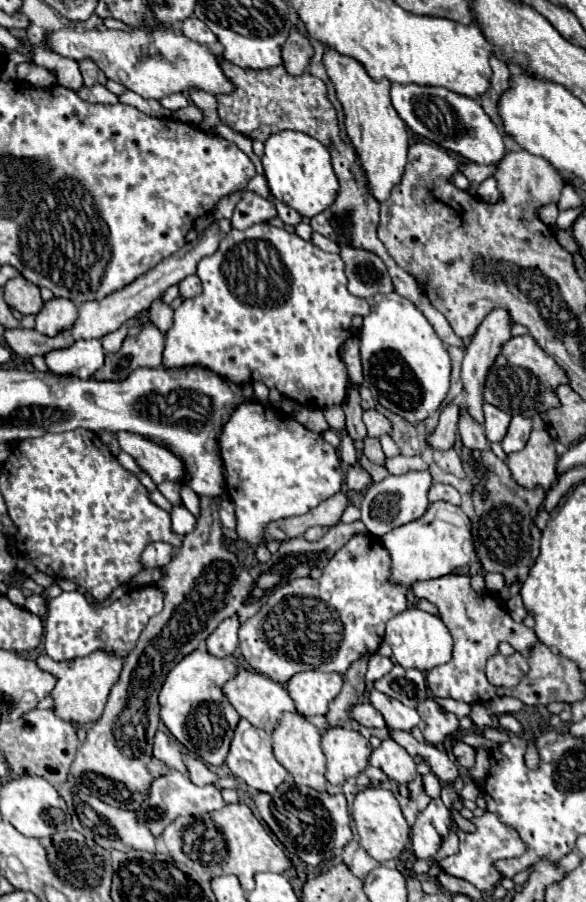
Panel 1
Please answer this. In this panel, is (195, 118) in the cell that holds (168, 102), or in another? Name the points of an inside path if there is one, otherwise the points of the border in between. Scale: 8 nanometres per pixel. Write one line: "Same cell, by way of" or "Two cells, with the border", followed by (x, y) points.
Two cells, with the border (171, 114), (173, 114), (175, 111), (187, 108), (190, 104)

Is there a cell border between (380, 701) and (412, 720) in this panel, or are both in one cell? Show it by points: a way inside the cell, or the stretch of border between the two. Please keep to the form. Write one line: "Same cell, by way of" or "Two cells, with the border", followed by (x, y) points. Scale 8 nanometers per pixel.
Same cell, by way of (404, 724)

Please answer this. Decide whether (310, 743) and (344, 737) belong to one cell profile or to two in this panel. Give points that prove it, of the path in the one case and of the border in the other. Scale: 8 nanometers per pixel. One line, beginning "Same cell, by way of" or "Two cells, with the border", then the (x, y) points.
Two cells, with the border (322, 732), (321, 745), (327, 760), (325, 773), (327, 781)

